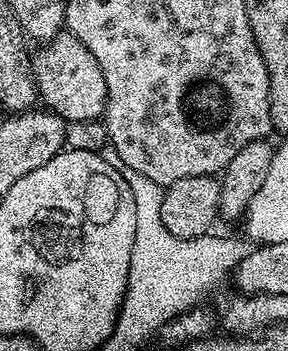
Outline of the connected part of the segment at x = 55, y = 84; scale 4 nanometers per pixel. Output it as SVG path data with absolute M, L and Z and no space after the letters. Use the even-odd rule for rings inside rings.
M68 31L58 33L52 41L44 42L38 49L41 50L32 54L38 98L46 101L44 104L66 123L100 118L107 103L107 83L99 63L95 63L95 55L91 55L79 38Z

